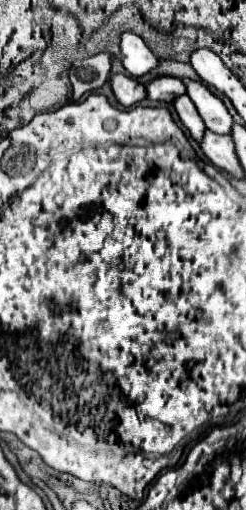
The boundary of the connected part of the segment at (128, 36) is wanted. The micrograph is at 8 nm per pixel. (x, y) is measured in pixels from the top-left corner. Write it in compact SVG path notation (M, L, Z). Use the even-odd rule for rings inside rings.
M123 33L119 49L121 49L119 61L127 69L127 73L133 77L141 77L153 67L157 67L157 57L149 51L143 39L135 33Z

